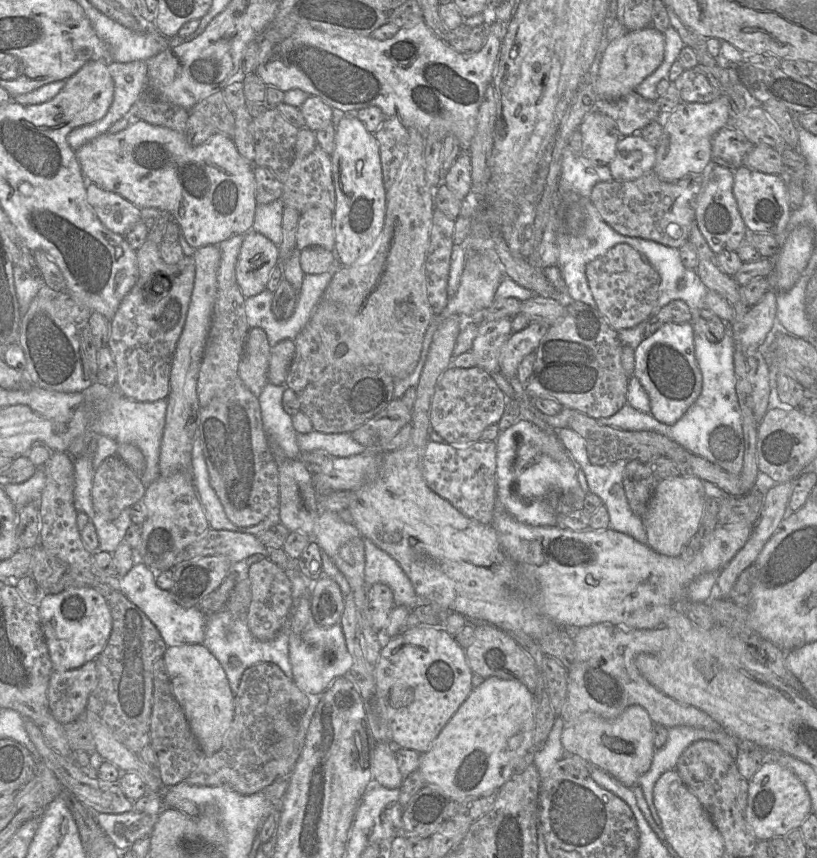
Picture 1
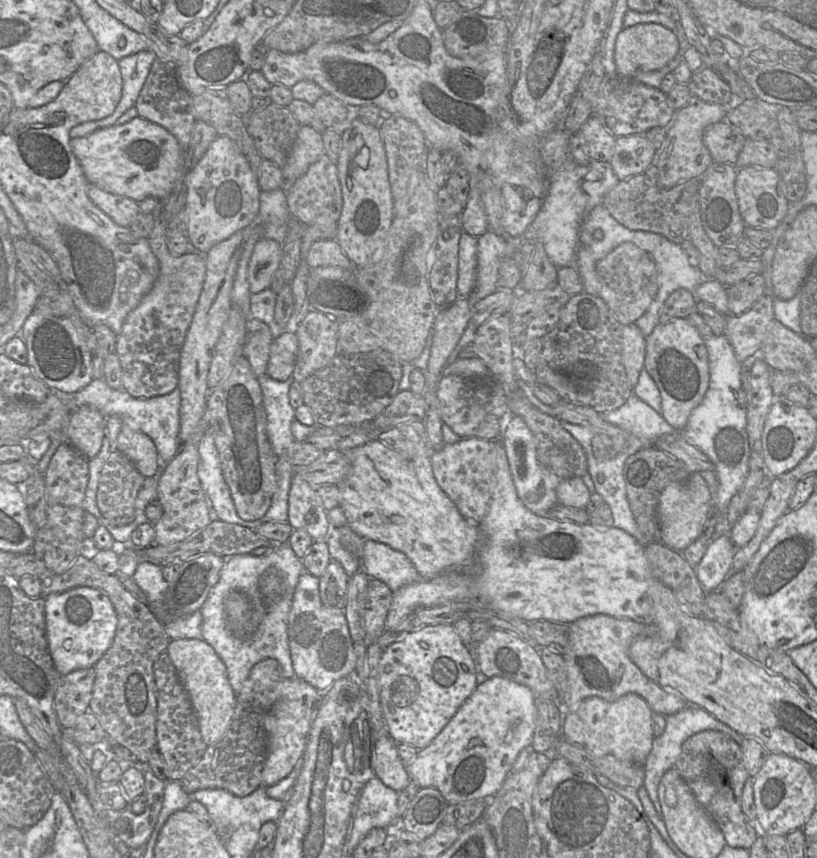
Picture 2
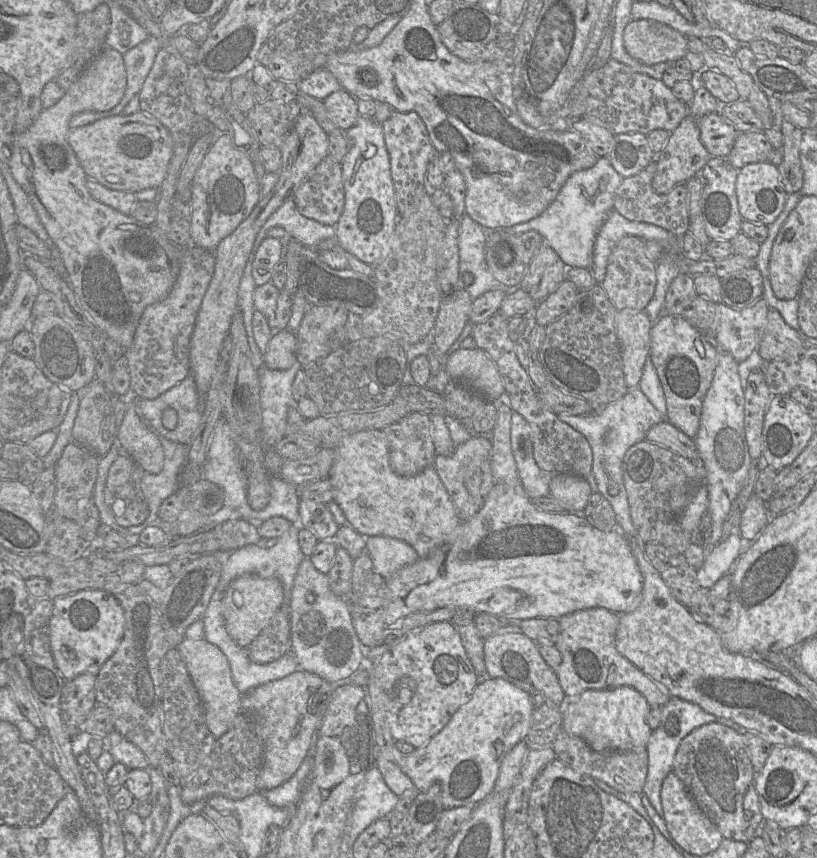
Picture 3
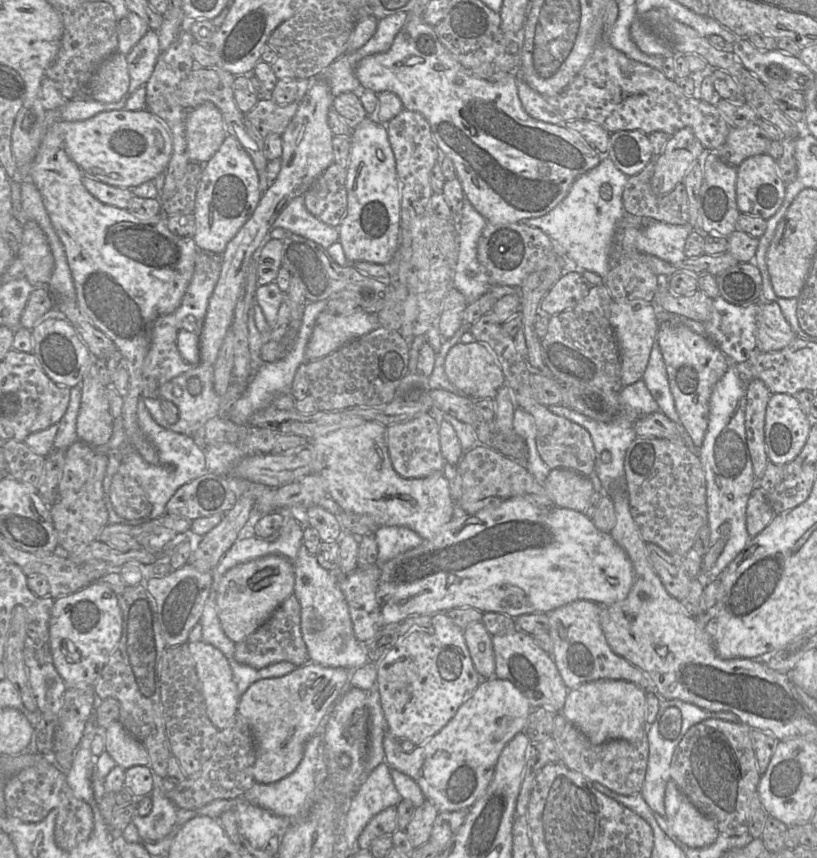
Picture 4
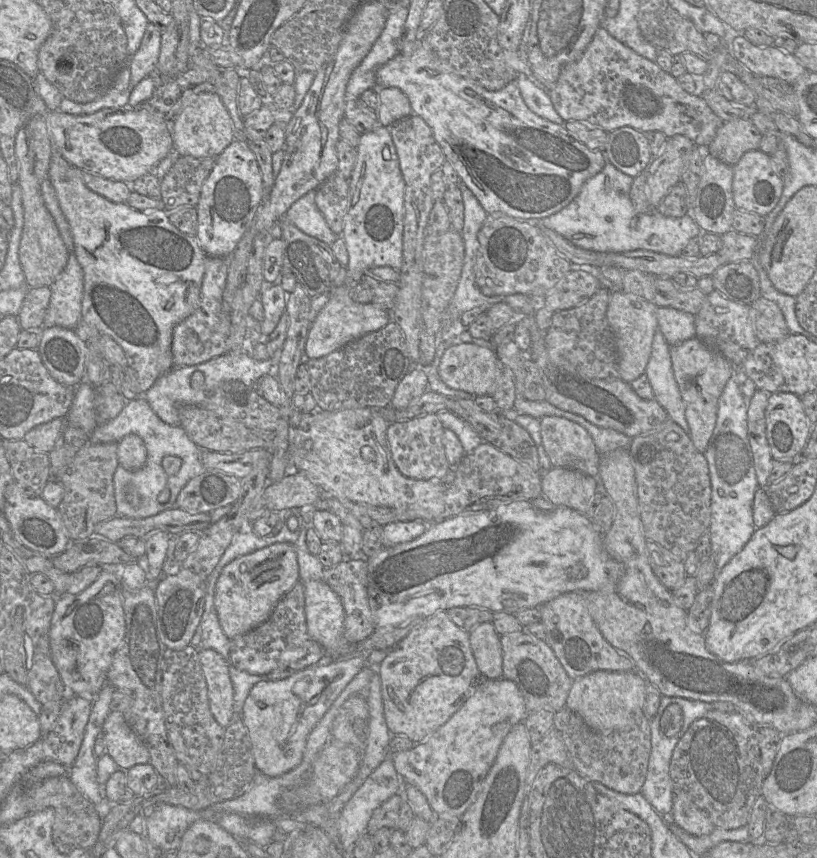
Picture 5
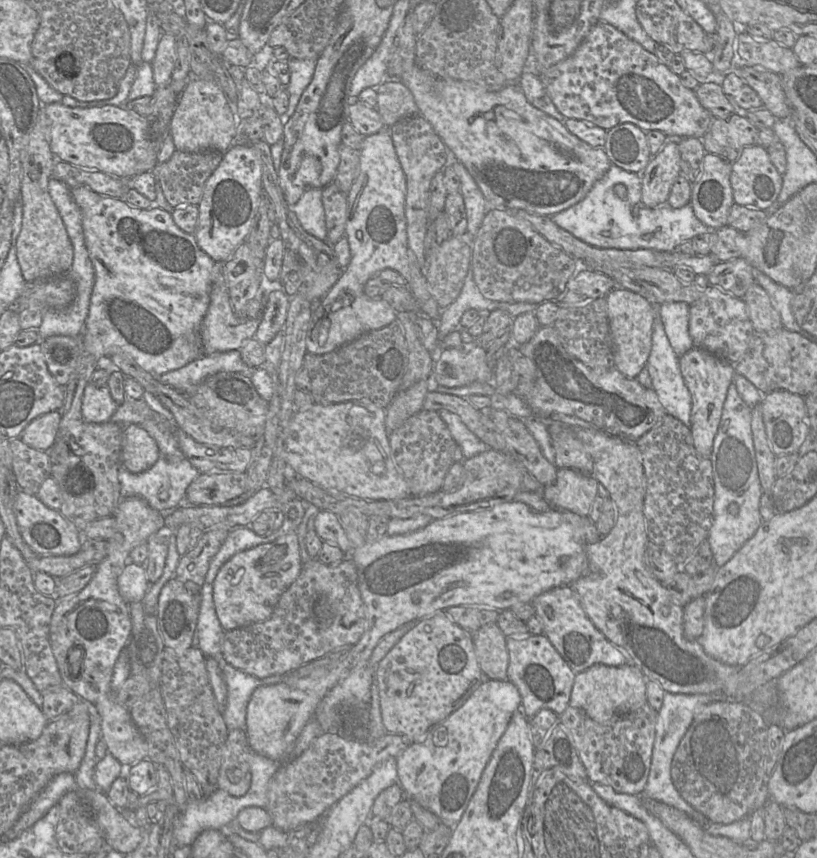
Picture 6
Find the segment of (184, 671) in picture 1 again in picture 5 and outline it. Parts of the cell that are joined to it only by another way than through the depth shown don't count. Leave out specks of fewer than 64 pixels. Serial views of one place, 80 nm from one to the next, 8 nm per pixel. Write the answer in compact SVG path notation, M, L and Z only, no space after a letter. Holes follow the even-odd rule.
M200 648L199 659L207 683L210 711L221 726L227 727L235 718L228 663L212 649Z

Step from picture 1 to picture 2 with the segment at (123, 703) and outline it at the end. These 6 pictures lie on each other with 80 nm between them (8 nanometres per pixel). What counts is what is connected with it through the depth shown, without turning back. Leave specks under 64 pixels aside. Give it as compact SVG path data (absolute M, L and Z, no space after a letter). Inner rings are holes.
M31 552L16 556L7 570L18 579L25 576L39 579L42 597L74 588L98 589L109 597L117 614L118 625L111 647L94 666L95 682L88 711L98 718L110 745L127 748L141 766L147 766L151 753L157 751L157 687L153 665L160 654L167 651L171 641L162 621L147 603L140 601L124 587L118 575L108 575L92 559L82 555L62 574L51 572Z

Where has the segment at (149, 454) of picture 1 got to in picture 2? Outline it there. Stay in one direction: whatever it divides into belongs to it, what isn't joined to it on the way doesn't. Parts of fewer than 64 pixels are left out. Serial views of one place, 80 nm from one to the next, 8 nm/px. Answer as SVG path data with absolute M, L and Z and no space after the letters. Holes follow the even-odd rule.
M93 379L88 386L75 393L70 400L63 401L70 402L70 407L73 410L77 410L82 406L91 406L107 418L119 416L123 424L149 436L154 442L158 452L160 473L164 471L169 462L182 448L179 441L181 394L178 388L163 396L135 398L122 389L111 388L103 379Z

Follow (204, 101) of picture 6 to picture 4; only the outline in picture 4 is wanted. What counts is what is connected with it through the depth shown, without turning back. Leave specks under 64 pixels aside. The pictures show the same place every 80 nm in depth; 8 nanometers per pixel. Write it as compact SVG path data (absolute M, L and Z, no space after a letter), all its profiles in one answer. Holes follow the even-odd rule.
M209 101L188 111L185 132L188 159L200 163L209 161L228 136L220 110Z

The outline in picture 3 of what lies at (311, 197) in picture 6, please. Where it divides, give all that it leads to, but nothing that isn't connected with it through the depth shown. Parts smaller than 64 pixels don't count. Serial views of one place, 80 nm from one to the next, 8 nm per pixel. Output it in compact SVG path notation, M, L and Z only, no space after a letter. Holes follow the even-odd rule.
M288 199L274 212L260 229L255 239L248 260L253 260L271 228L281 227L286 230L289 238L296 239L301 243L317 248L318 244L326 239L336 236L335 226L321 224L315 220L301 215L293 199Z

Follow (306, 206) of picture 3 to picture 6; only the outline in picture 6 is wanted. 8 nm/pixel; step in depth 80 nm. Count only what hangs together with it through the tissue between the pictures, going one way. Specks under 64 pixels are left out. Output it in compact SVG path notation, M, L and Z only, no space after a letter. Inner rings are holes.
M331 182L322 189L322 203L327 228L326 242L333 246L345 235L348 218L348 194Z

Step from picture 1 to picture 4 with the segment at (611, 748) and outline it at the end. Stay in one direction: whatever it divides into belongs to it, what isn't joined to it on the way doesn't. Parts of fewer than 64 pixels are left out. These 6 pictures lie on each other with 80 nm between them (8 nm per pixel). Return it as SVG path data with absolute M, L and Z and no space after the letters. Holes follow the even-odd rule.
M601 679L569 690L561 713L594 745L614 739L640 739L648 726L645 691L637 684L625 680Z

